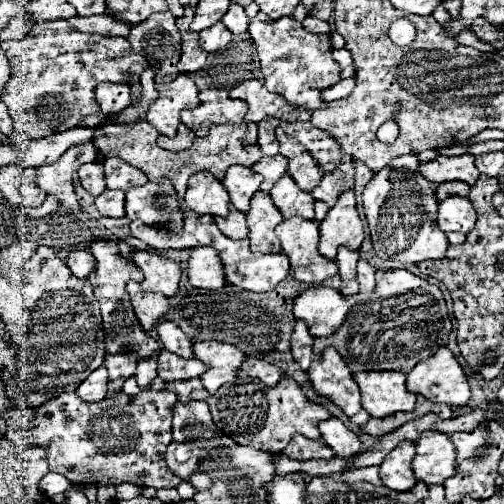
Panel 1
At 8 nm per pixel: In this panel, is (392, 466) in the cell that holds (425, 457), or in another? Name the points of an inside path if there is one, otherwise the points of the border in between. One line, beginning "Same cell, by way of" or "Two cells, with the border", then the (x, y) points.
Two cells, with the border (414, 442), (416, 447), (416, 453), (414, 454), (412, 460), (412, 468), (414, 476), (417, 478), (418, 482)

